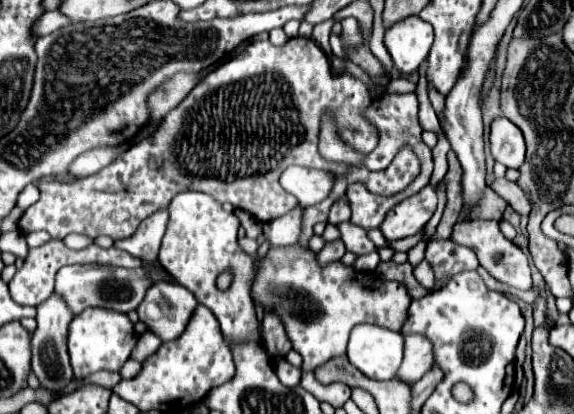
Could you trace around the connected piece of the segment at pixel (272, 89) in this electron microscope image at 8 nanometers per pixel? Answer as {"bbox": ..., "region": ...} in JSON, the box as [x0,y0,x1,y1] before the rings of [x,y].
{"bbox":[20,37,420,249],"region":[[[294,37],[280,47],[272,45],[270,41],[252,41],[250,49],[244,49],[240,55],[222,63],[218,69],[214,69],[214,73],[204,77],[194,87],[194,91],[160,121],[158,129],[150,137],[144,137],[132,147],[128,147],[122,155],[114,159],[114,163],[90,177],[82,177],[72,183],[42,183],[40,199],[24,211],[20,219],[20,229],[24,233],[44,229],[50,233],[52,239],[64,239],[70,233],[80,233],[90,239],[98,235],[108,235],[114,241],[126,239],[134,235],[134,231],[146,217],[150,217],[162,207],[168,207],[172,197],[182,191],[210,193],[216,201],[232,203],[238,209],[250,211],[258,221],[268,223],[298,207],[298,199],[294,199],[280,187],[278,177],[286,167],[302,165],[322,169],[334,175],[330,195],[322,203],[306,207],[302,213],[302,235],[298,239],[298,245],[308,249],[308,241],[314,235],[314,225],[318,221],[328,219],[330,205],[344,195],[348,185],[352,185],[354,181],[362,181],[372,193],[390,197],[406,189],[406,185],[410,185],[410,181],[414,181],[414,177],[418,175],[420,161],[414,149],[408,147],[402,147],[396,153],[392,165],[380,173],[346,171],[344,165],[328,163],[318,155],[316,143],[320,131],[320,115],[326,109],[334,109],[340,115],[340,121],[362,121],[360,113],[368,105],[368,85],[350,73],[334,73],[326,53],[322,53],[322,49],[312,39]]]}

